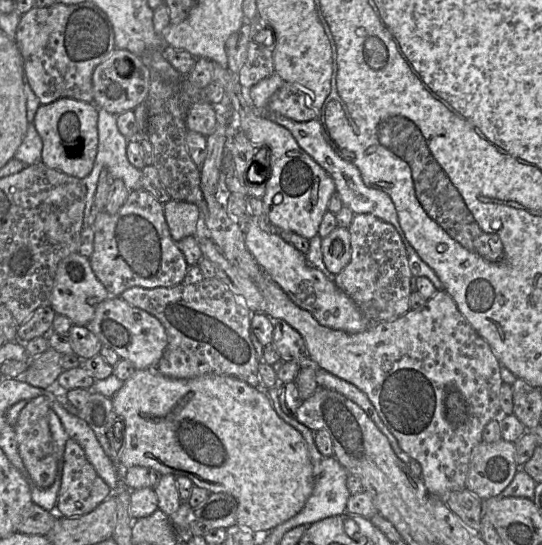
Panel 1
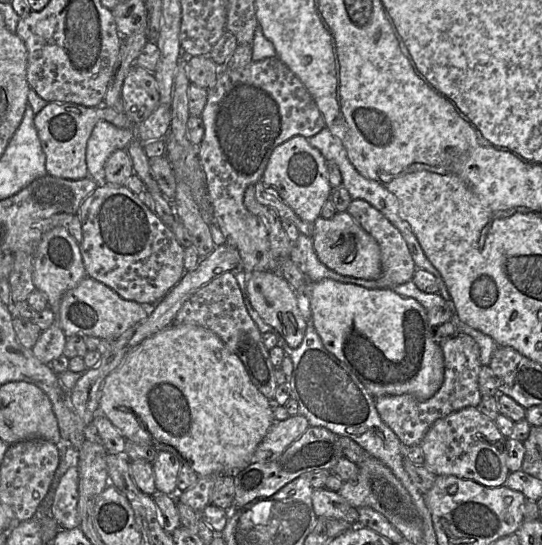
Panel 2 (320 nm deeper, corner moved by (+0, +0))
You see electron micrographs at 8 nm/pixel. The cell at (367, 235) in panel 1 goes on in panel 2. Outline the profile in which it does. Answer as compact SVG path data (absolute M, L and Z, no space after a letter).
M362 199L352 200L347 208L347 213L377 242L380 249L381 276L377 279L379 288L390 288L405 284L412 280L417 269L411 257L407 244L390 221L376 208Z

